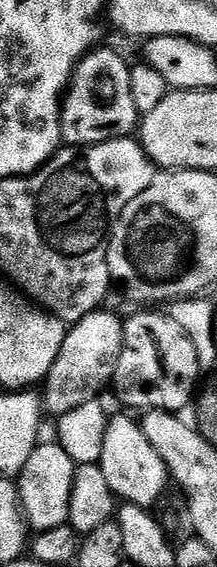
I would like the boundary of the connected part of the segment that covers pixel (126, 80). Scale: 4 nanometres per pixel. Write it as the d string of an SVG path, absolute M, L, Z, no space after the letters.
M96 48L79 63L63 104L63 141L68 147L96 146L118 138L130 138L141 121L137 104L133 100L131 66L115 50Z

